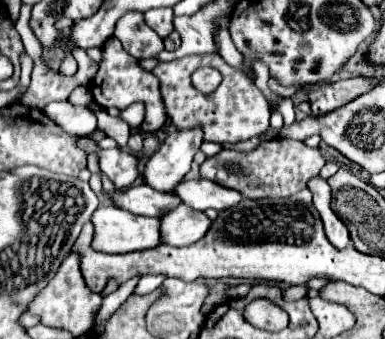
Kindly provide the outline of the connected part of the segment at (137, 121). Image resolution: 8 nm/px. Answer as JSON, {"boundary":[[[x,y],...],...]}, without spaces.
{"boundary":[[[141,102],[130,105],[120,113],[130,127],[140,127],[145,117],[145,105]]]}

